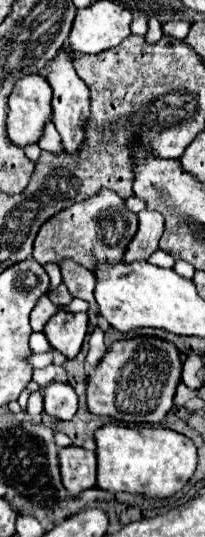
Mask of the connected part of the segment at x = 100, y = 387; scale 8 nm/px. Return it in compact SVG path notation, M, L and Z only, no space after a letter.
M130 338L130 340L118 340L114 342L106 356L96 366L96 372L92 378L88 378L88 410L98 416L110 416L122 424L136 426L136 424L158 424L166 418L166 414L172 408L174 400L174 388L180 382L182 364L180 364L180 352L172 342L158 340L158 338Z

